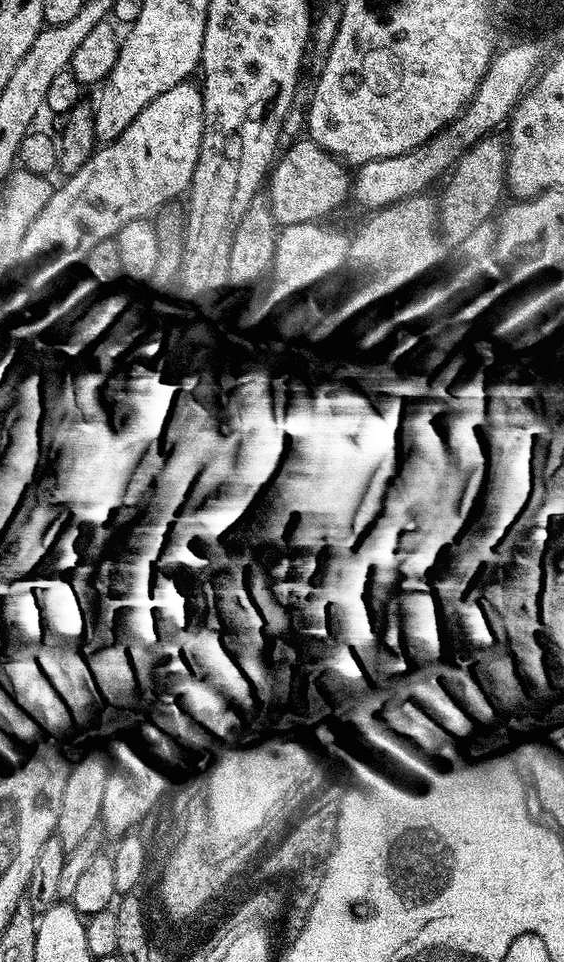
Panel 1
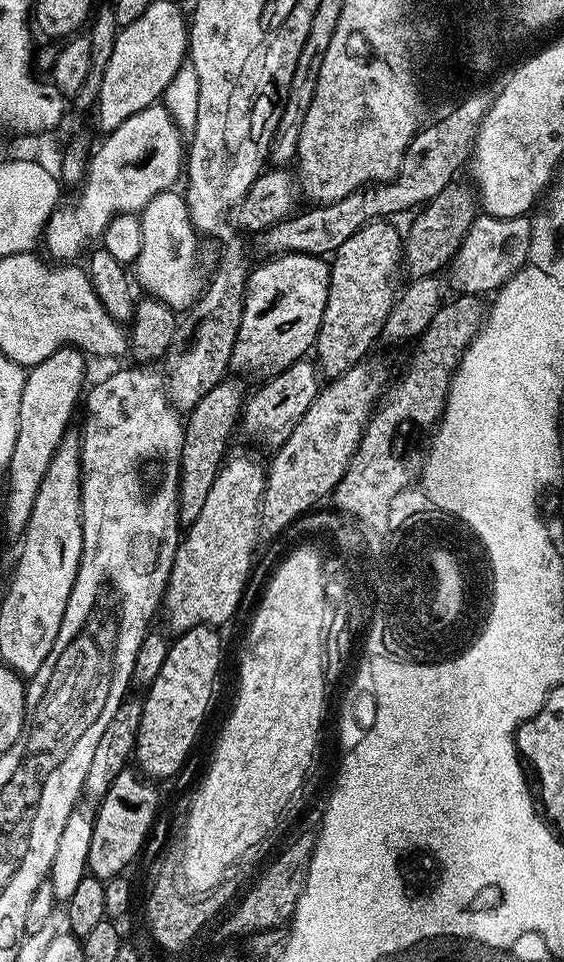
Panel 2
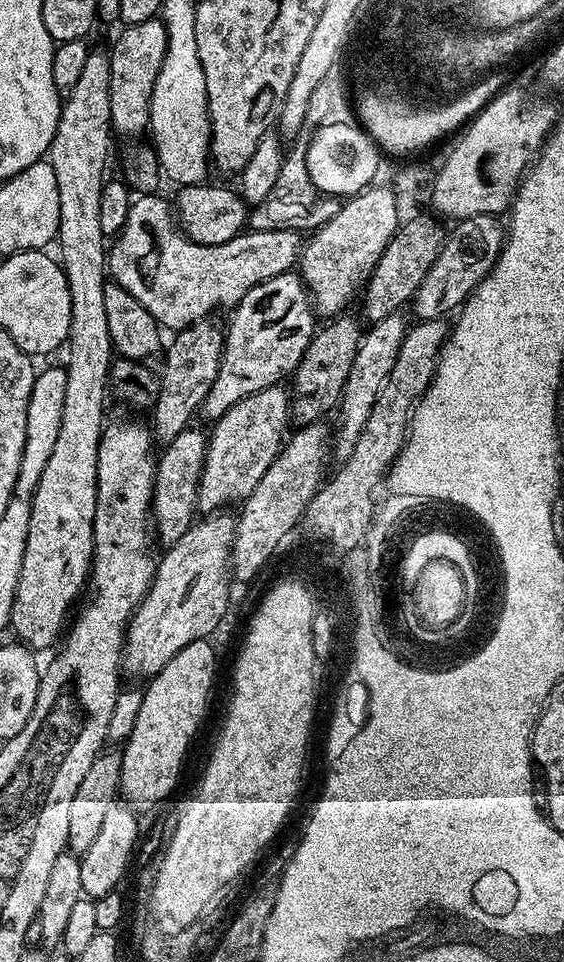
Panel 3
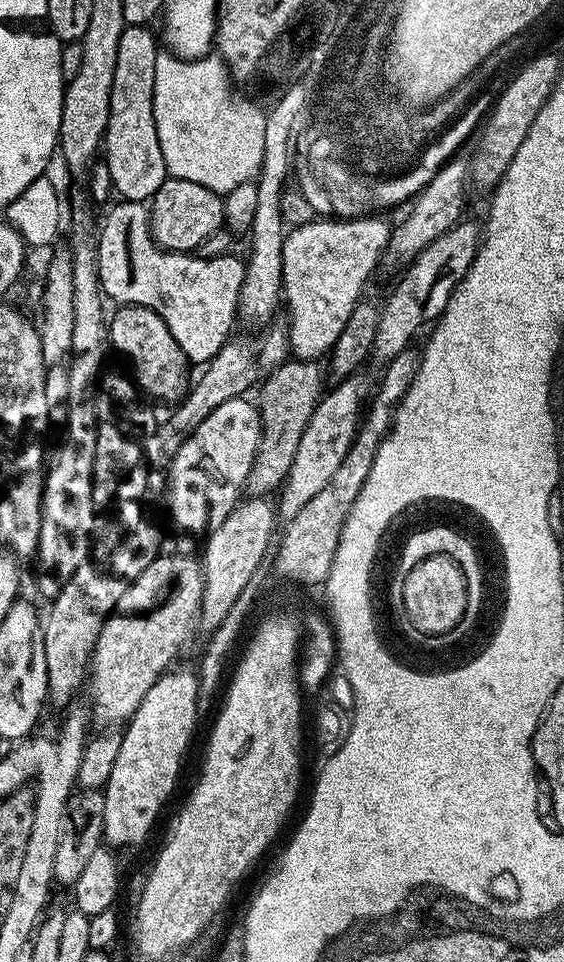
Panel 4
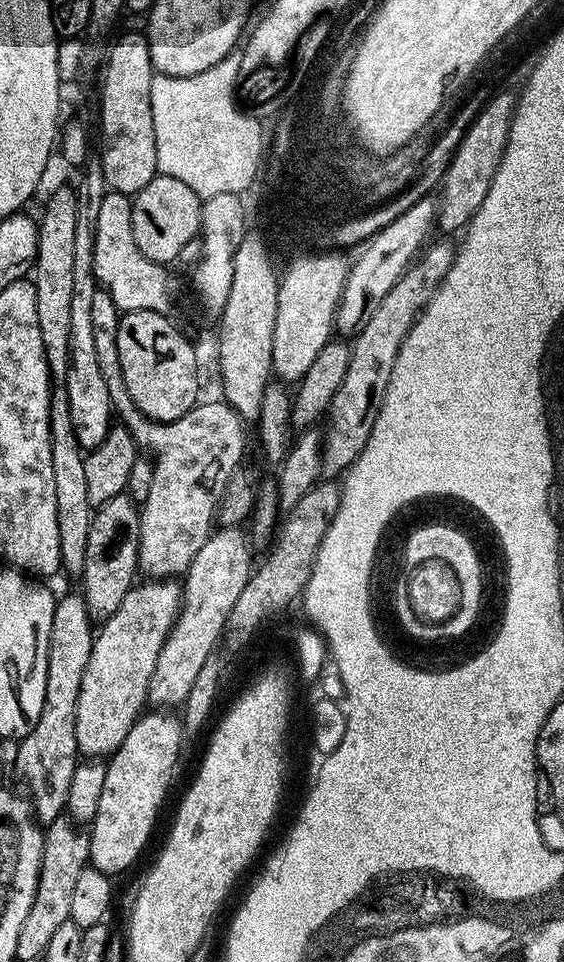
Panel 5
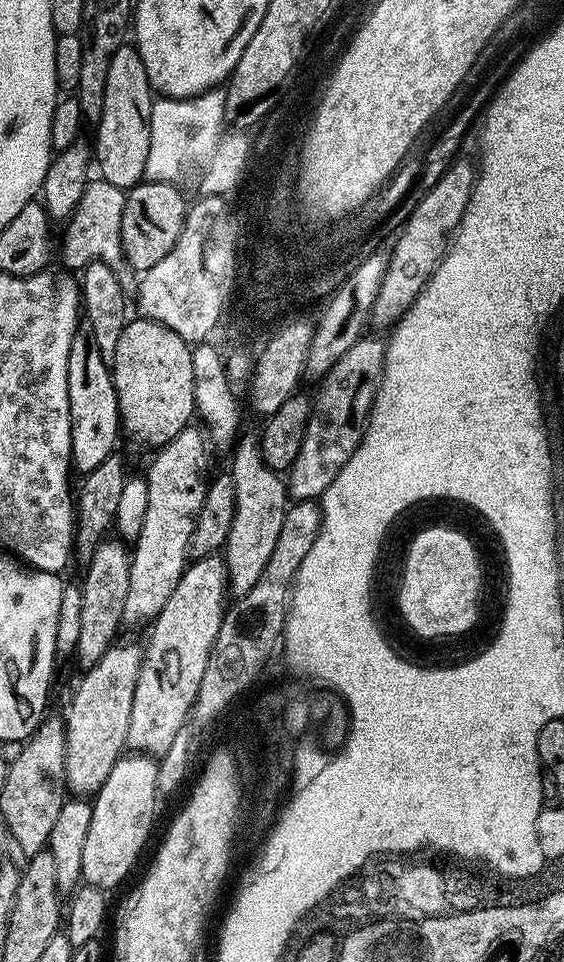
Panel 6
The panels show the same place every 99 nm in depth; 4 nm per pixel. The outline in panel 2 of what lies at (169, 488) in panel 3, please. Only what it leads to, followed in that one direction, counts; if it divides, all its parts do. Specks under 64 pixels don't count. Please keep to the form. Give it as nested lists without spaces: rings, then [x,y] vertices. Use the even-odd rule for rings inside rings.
[[[227,377],[214,386],[202,401],[195,404],[185,421],[183,450],[180,455],[180,522],[188,527],[202,512],[210,486],[220,471],[228,450],[228,440],[243,413],[246,391],[237,377]]]

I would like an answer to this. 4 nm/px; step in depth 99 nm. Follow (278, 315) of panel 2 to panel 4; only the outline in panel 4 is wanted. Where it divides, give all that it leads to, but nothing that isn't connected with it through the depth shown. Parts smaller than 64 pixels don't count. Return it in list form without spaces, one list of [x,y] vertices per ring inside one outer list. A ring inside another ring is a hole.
[[[273,323],[265,327],[261,336],[244,336],[241,340],[229,339],[228,343],[218,350],[218,354],[208,361],[200,377],[195,377],[183,400],[175,405],[176,408],[168,417],[161,419],[150,435],[144,437],[144,460],[152,470],[167,470],[172,465],[174,454],[182,450],[182,442],[194,434],[210,413],[222,406],[222,402],[230,402],[230,398],[238,398],[248,394],[257,387],[258,381],[279,364],[289,359],[288,334],[283,323]]]

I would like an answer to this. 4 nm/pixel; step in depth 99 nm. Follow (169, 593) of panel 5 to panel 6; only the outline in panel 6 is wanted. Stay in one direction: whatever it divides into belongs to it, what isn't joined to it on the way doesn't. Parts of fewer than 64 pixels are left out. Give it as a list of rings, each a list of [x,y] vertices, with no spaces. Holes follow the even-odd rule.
[[[116,642],[106,650],[102,658],[80,677],[80,685],[68,704],[64,729],[66,730],[66,782],[67,791],[80,798],[91,797],[110,778],[110,770],[120,761],[128,743],[130,709],[134,707],[134,686],[138,682],[138,670],[142,659],[141,645]]]

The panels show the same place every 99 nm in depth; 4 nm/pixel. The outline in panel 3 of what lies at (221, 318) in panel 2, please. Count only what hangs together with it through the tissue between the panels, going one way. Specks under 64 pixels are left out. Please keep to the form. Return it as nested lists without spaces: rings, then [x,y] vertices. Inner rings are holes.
[[[205,318],[190,326],[179,329],[172,340],[172,345],[163,353],[164,369],[159,369],[160,389],[156,403],[150,409],[153,443],[160,448],[170,444],[178,434],[186,430],[200,411],[206,394],[210,394],[210,386],[214,386],[214,378],[218,378],[218,370],[224,353],[225,329],[215,324],[215,319]]]

